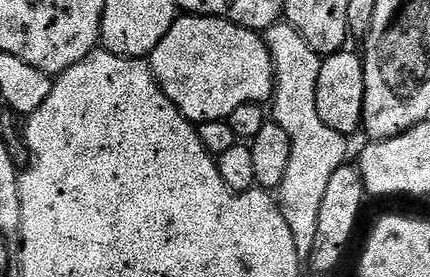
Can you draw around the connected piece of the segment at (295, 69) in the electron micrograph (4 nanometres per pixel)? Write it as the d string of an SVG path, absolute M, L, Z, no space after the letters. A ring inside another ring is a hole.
M277 23L270 26L263 34L265 44L272 57L272 71L276 76L276 86L272 89L270 98L270 117L275 125L282 127L290 139L290 163L286 167L286 175L282 175L282 183L278 190L278 204L286 224L290 227L290 235L294 235L294 247L301 259L312 257L314 235L318 235L318 211L322 211L322 195L326 195L326 187L330 183L330 175L338 171L349 160L348 141L345 134L334 131L322 123L322 115L318 115L318 75L322 60L319 53L307 45L299 32L287 23Z

